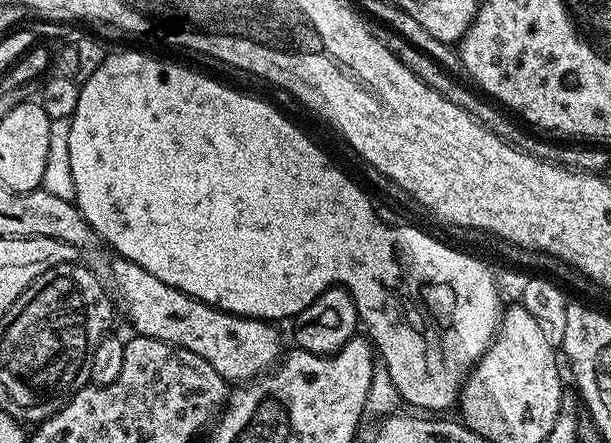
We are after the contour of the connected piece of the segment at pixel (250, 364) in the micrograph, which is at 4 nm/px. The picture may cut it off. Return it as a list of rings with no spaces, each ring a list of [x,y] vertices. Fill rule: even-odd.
[[[90,250],[86,254],[90,255],[83,259],[84,266],[95,273],[114,308],[129,318],[136,334],[199,353],[199,357],[203,357],[203,361],[207,361],[215,373],[219,373],[219,377],[233,385],[244,385],[264,375],[282,358],[281,335],[273,328],[276,326],[272,322],[221,311],[210,303],[193,299],[187,293],[159,281],[159,277],[147,273],[147,269],[130,263],[119,254],[111,253],[107,258],[97,250]]]

